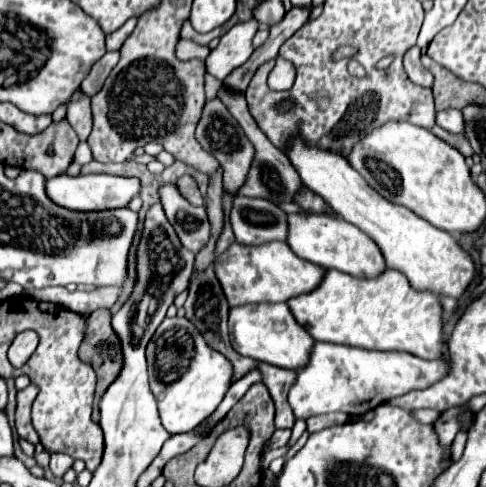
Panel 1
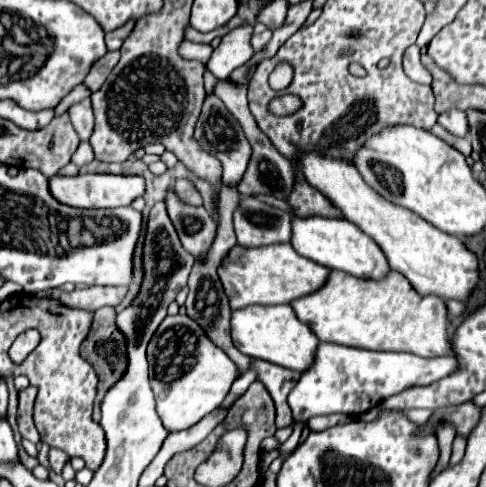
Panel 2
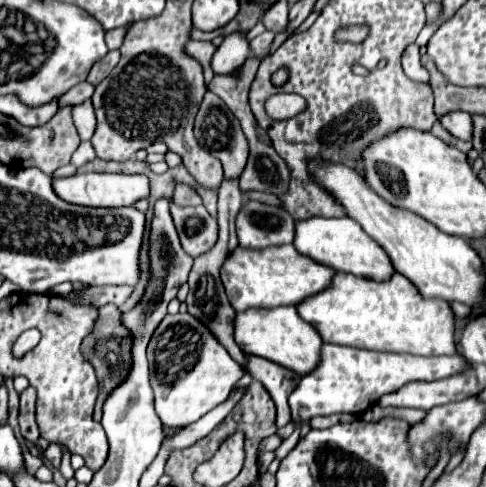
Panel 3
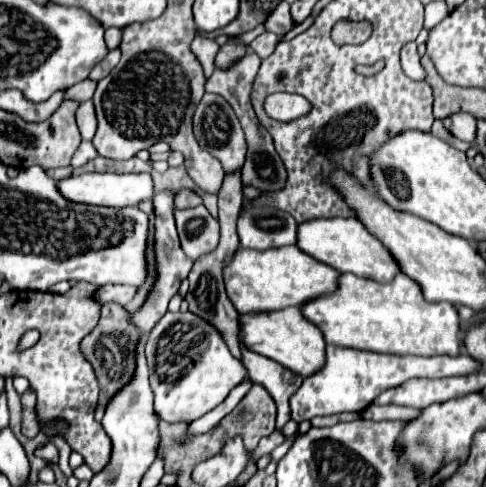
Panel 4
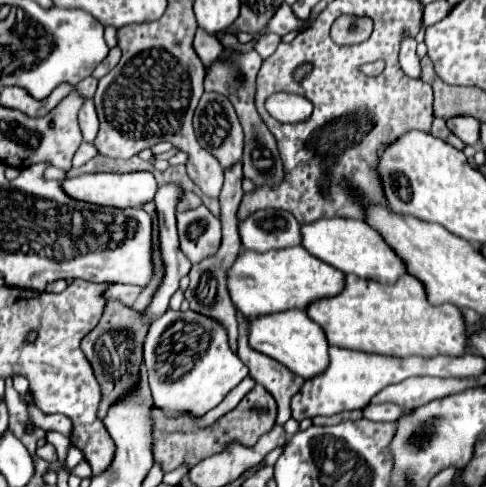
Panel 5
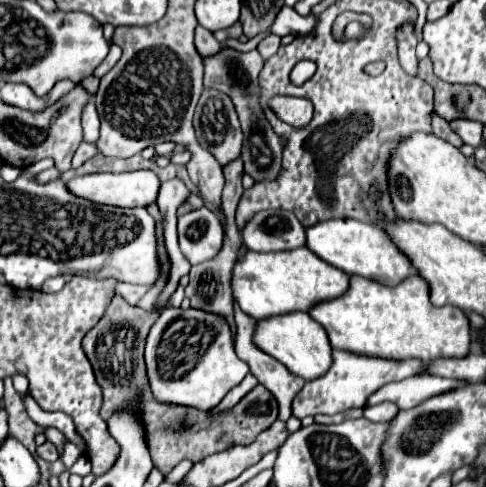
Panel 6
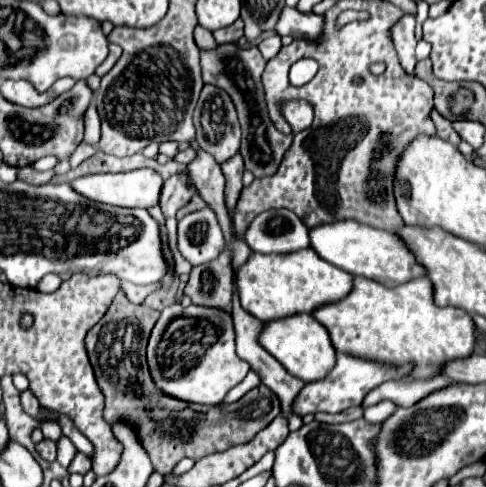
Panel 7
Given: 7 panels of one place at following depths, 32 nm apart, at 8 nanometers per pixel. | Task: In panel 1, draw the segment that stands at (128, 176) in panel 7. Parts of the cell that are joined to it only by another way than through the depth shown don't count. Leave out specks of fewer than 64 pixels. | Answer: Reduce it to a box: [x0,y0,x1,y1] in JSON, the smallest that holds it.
[46,174,140,210]

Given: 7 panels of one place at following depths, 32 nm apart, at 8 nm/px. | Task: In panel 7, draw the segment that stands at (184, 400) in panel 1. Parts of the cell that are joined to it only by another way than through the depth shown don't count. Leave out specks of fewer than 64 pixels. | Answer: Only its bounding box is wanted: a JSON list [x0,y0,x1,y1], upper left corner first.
[148,306,250,404]

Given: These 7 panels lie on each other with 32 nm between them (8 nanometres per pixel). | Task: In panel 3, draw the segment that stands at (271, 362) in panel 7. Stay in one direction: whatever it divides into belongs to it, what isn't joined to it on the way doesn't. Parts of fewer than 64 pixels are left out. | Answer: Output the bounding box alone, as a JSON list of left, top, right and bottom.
[246,354,302,428]

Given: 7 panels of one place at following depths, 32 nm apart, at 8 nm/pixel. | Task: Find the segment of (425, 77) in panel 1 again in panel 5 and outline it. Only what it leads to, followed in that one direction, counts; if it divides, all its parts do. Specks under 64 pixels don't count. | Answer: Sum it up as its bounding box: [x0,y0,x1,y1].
[400,36,420,78]

